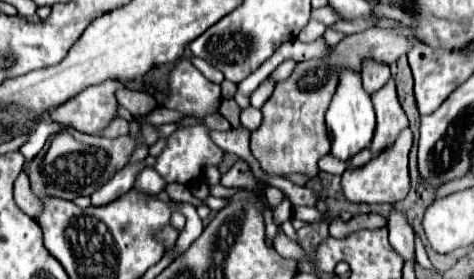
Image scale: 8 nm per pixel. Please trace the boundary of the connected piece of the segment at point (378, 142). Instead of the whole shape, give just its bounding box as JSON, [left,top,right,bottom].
[370,79,408,155]

